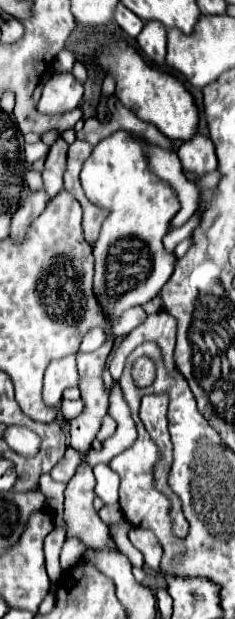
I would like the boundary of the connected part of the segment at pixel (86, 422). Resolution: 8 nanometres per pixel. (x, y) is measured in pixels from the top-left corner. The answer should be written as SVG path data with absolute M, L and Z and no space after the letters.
M106 333L106 337L108 339L100 349L96 349L92 353L78 353L78 375L80 375L78 389L80 389L82 401L84 401L84 411L70 421L70 447L80 451L80 453L88 453L90 451L92 441L96 439L96 433L98 433L98 429L102 425L102 419L108 413L108 391L104 387L102 373L106 369L106 359L108 359L108 355L110 355L110 351L114 347L114 339L116 337L112 333Z

